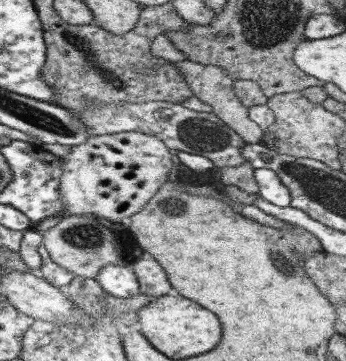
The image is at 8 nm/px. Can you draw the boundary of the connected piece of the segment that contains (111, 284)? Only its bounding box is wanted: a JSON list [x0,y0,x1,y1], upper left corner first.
[96,263,140,298]

